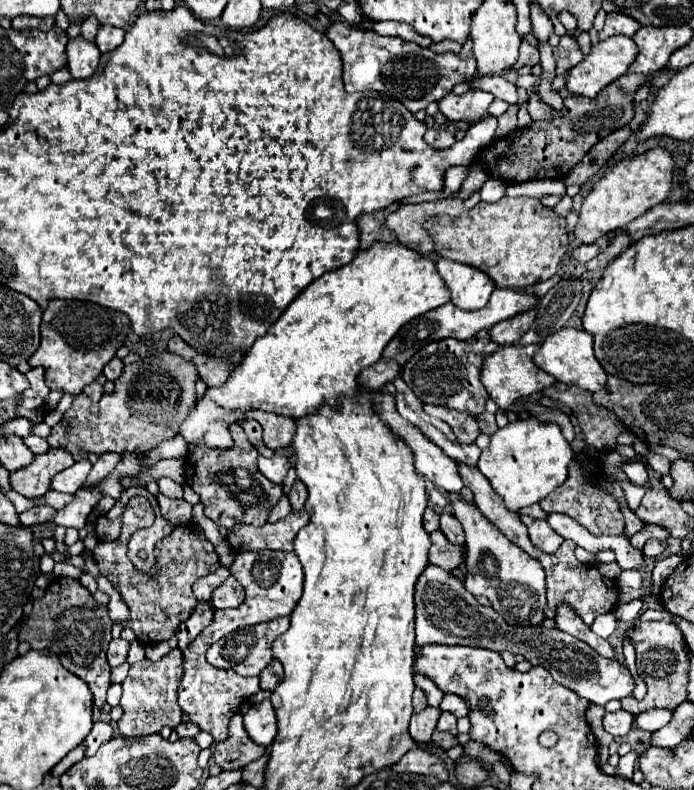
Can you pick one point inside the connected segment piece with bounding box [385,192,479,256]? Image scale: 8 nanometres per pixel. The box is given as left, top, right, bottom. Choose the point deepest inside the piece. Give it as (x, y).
(407, 221)

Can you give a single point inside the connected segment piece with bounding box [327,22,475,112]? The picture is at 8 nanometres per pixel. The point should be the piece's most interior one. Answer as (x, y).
(415, 76)

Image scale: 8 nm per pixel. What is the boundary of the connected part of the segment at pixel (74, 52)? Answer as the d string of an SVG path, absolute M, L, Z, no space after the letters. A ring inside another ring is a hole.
M83 36L71 38L67 44L67 68L73 78L89 78L99 64L99 48Z

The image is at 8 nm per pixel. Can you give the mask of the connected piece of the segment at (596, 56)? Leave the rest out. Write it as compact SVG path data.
M611 36L591 48L591 54L571 68L567 90L571 94L597 98L597 94L617 80L619 76L627 74L631 62L637 56L637 46L627 36Z

